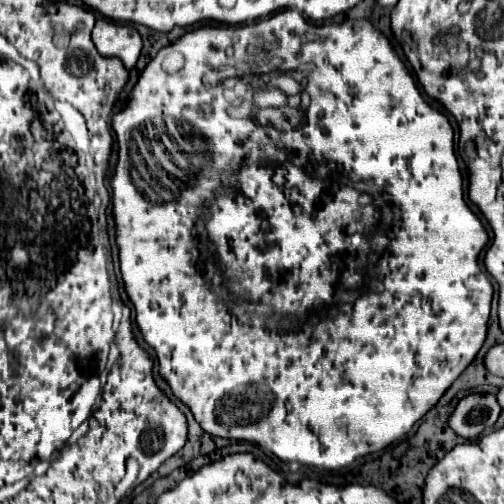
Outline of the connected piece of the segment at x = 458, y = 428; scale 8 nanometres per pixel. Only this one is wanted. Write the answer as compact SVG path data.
M468 394L450 416L450 426L456 434L474 440L496 424L500 412L502 408L494 394Z

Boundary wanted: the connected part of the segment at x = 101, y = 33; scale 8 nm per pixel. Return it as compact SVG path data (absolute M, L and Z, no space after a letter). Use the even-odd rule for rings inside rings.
M100 18L92 30L92 40L102 56L120 58L122 64L130 70L138 62L142 50L142 38L136 28L108 22Z

